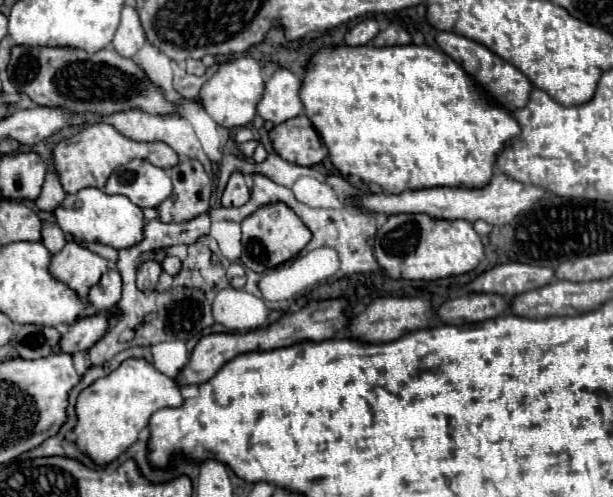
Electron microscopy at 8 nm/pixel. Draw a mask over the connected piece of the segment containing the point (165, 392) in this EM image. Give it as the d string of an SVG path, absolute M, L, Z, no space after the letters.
M129 358L125 360L117 370L113 370L111 374L107 374L105 378L99 378L93 386L89 386L87 390L83 390L77 398L77 446L95 460L95 464L109 464L115 458L119 458L129 446L133 446L137 442L137 436L143 428L147 428L149 418L161 410L161 408L177 408L185 402L185 398L179 392L179 386L173 378L161 374L153 362L145 360L145 358Z

